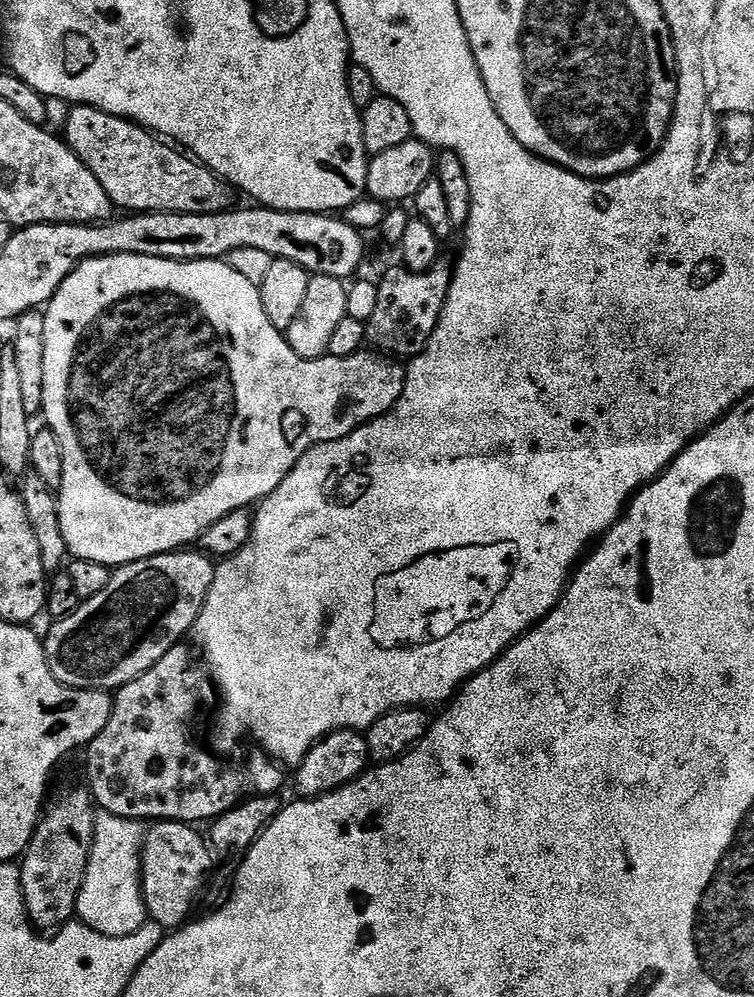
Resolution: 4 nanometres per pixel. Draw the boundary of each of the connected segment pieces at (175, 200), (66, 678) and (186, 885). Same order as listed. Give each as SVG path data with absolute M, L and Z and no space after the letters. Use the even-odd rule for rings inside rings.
M76 106L68 113L68 124L62 129L63 139L69 148L86 162L86 166L102 182L102 190L112 199L117 209L125 208L128 214L141 212L181 212L182 214L214 214L233 207L234 192L225 181L205 168L199 160L185 154L179 147L165 142L139 124L106 114L97 108Z
M199 550L163 552L161 556L119 565L113 571L110 586L106 586L102 594L94 594L94 598L81 603L77 612L55 621L48 636L43 637L44 653L54 678L71 688L97 690L115 690L126 686L126 682L134 682L134 678L146 674L150 666L185 639L187 632L189 635L195 629L215 574L216 564Z
M157 820L145 831L144 851L140 858L144 909L150 920L165 930L179 930L189 923L192 903L204 888L204 879L212 868L213 849L191 824L177 820Z

